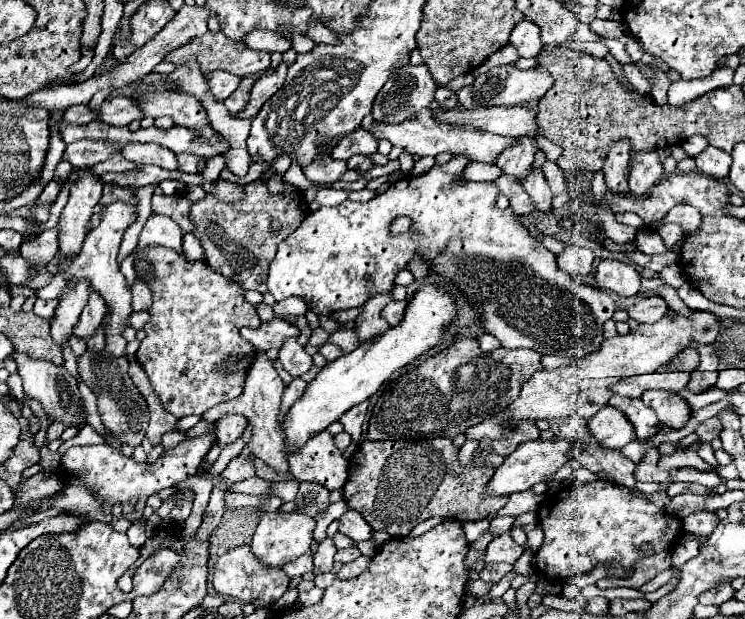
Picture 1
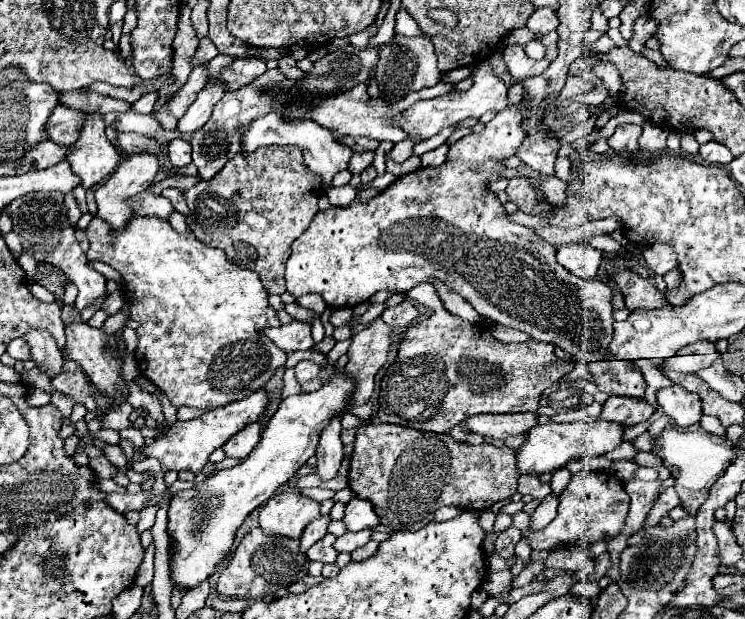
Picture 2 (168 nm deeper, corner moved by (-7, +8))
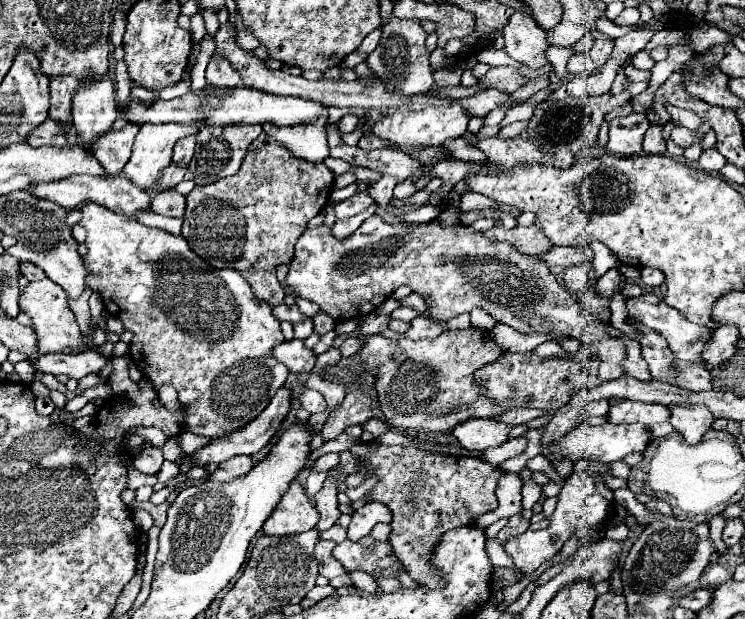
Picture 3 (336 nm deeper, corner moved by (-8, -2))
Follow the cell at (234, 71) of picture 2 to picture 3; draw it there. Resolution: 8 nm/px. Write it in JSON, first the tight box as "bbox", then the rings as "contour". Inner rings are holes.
{"bbox":[207,52,241,86],"contour":[[[215,52],[209,58],[209,66],[207,66],[207,82],[215,84],[215,86],[239,86],[241,78],[237,76],[237,70],[225,60],[225,56],[221,56],[219,52]]]}

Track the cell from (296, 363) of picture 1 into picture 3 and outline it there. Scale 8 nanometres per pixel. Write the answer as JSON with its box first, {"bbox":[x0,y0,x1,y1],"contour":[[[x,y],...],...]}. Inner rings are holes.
{"bbox":[301,388,327,414],"contour":[[[305,388],[303,394],[301,394],[301,406],[303,406],[309,414],[319,414],[319,412],[323,412],[323,410],[327,408],[327,402],[325,402],[325,398],[323,398],[319,392]]]}

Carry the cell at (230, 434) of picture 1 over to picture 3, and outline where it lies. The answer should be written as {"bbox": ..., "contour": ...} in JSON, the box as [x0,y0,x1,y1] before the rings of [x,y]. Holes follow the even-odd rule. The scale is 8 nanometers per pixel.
{"bbox":[209,456,253,482],"contour":[[[233,456],[233,458],[221,462],[219,468],[209,476],[209,480],[213,480],[213,482],[231,482],[235,478],[245,476],[251,468],[253,468],[251,456]]]}

